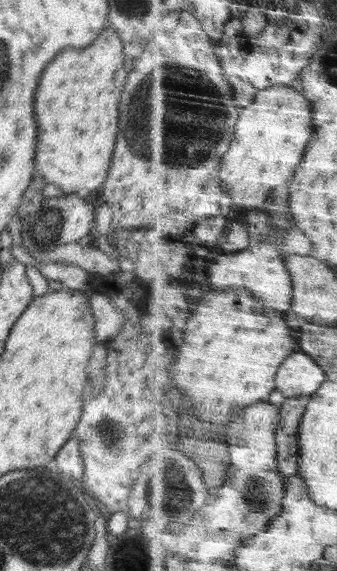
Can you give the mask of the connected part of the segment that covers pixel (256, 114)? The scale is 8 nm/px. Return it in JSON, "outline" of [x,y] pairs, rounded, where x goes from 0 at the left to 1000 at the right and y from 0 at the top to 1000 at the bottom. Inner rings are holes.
{"outline":[[[822,149],[772,159],[760,180],[715,191],[703,228],[685,250],[685,259],[656,289],[656,315],[665,329],[680,329],[680,340],[709,361],[745,364],[783,364],[798,354],[798,345],[831,324],[855,324],[855,317],[878,306],[890,292],[908,257],[932,236],[932,212],[926,212],[926,177],[908,173],[902,161],[884,161],[864,149]]]}

